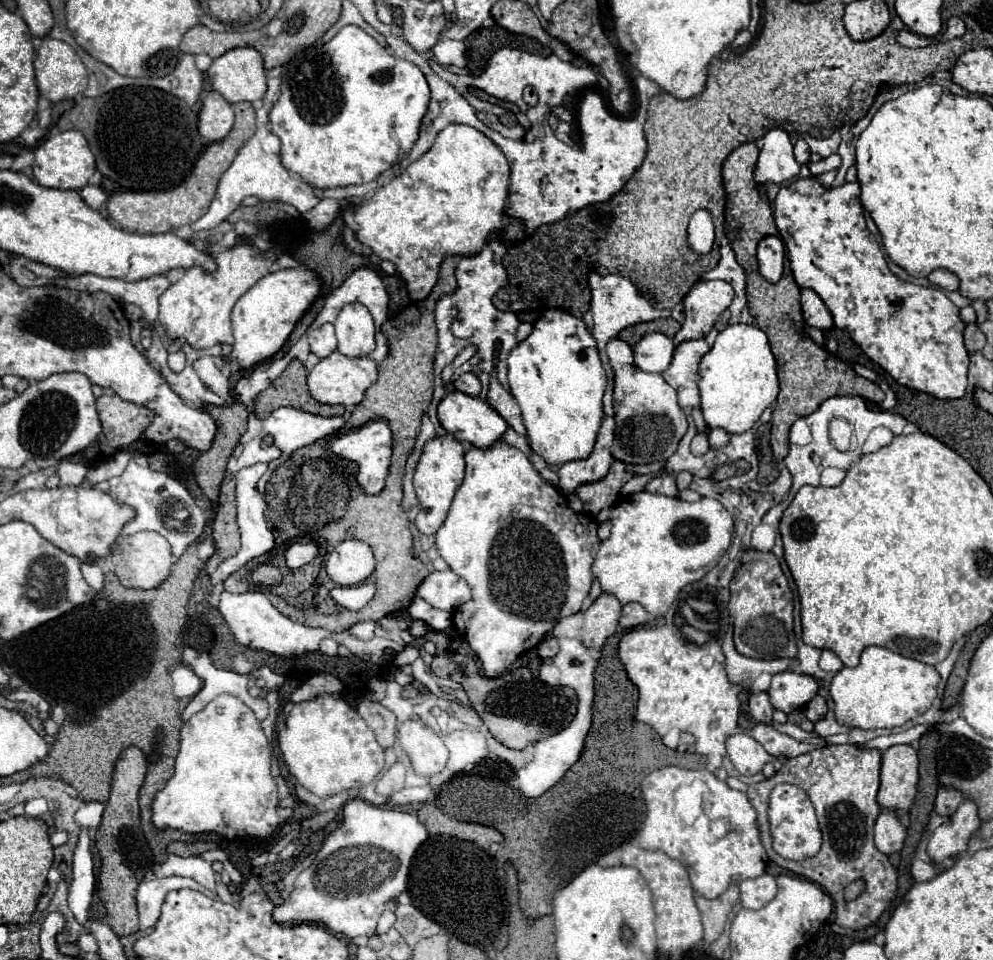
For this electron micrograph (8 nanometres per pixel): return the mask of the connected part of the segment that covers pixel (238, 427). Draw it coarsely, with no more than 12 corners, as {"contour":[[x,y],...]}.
{"contour":[[238,403],[206,407],[218,435],[194,461],[202,493],[216,507],[226,463],[248,411]]}

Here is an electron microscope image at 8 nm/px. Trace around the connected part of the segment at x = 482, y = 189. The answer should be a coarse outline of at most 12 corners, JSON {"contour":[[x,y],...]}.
{"contour":[[470,125],[358,207],[356,237],[412,301],[474,257],[506,213],[510,165]]}

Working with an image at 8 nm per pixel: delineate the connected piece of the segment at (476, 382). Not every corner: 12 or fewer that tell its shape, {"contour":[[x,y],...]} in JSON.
{"contour":[[474,373],[460,375],[454,387],[468,395],[482,391],[480,379]]}

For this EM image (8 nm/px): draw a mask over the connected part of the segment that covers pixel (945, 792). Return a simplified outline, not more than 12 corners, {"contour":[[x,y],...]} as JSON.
{"contour":[[940,787],[934,811],[952,815],[964,801],[954,787]]}

